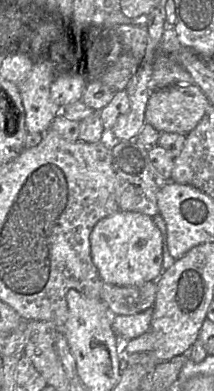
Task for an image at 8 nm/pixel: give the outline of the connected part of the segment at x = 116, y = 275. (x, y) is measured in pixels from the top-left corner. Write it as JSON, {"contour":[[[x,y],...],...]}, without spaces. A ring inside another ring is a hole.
{"contour":[[[118,210],[93,227],[89,237],[92,262],[103,283],[131,286],[155,281],[164,272],[162,240],[162,234],[152,217]]]}

